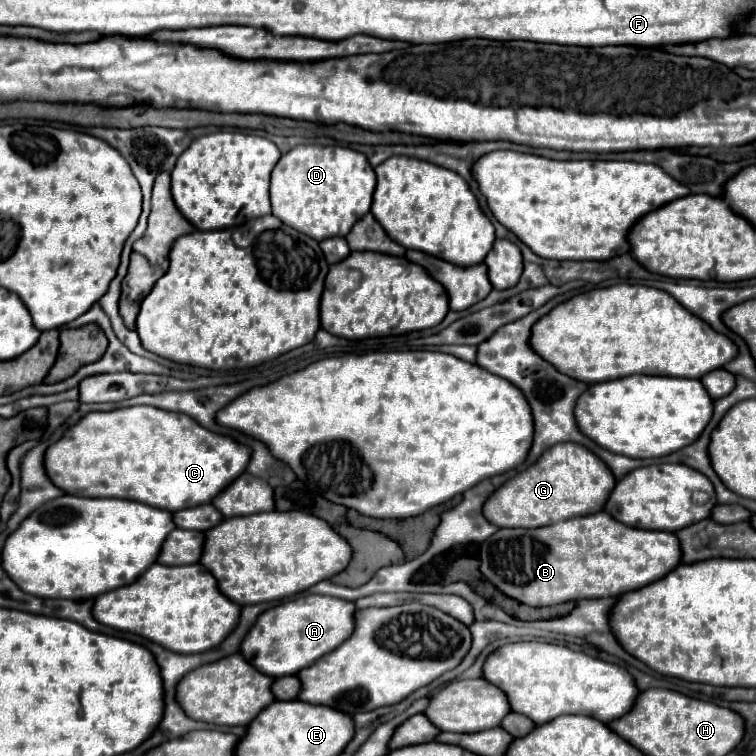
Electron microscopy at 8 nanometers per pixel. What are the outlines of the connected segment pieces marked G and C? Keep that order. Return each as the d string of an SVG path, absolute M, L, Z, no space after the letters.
M558 443L544 451L532 467L496 489L484 503L484 515L488 515L488 519L498 527L546 527L572 517L600 513L614 485L616 477L598 455L584 445Z
M138 405L108 413L88 413L74 427L70 427L58 443L48 447L44 467L48 477L70 495L122 497L172 513L184 507L212 503L220 491L246 471L248 459L248 445L242 445L228 435L208 431L188 415Z

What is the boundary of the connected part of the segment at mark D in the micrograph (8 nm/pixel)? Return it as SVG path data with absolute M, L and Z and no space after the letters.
M298 145L280 157L272 171L272 215L316 241L346 237L356 219L370 211L376 175L368 159L346 147Z

